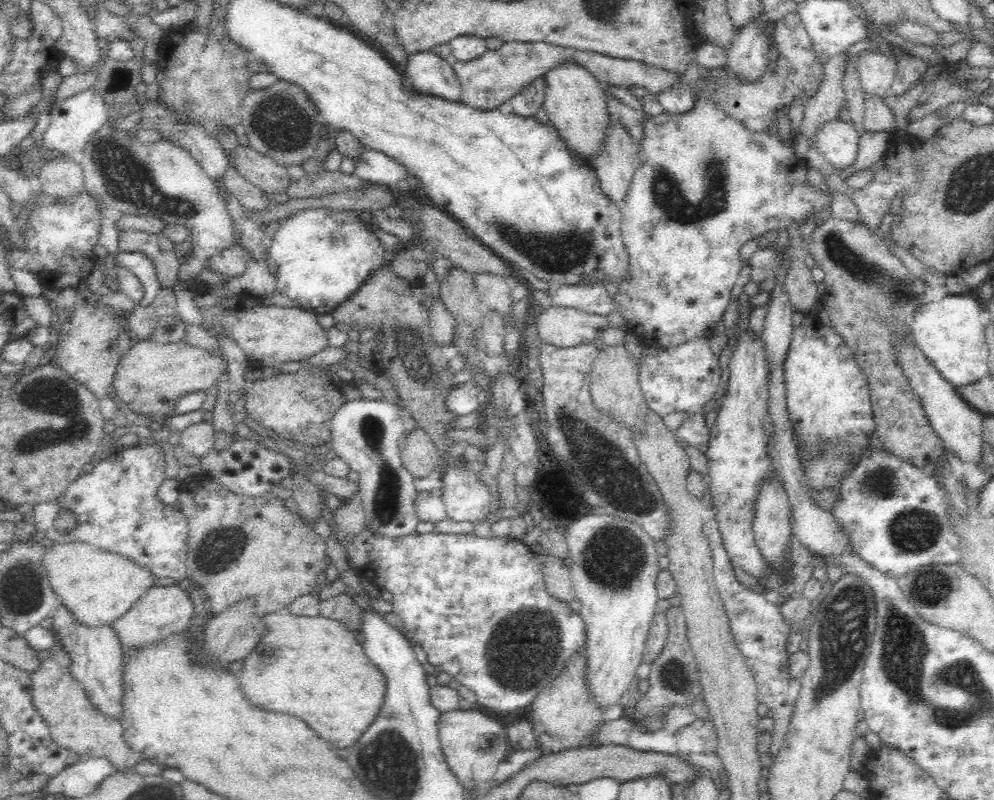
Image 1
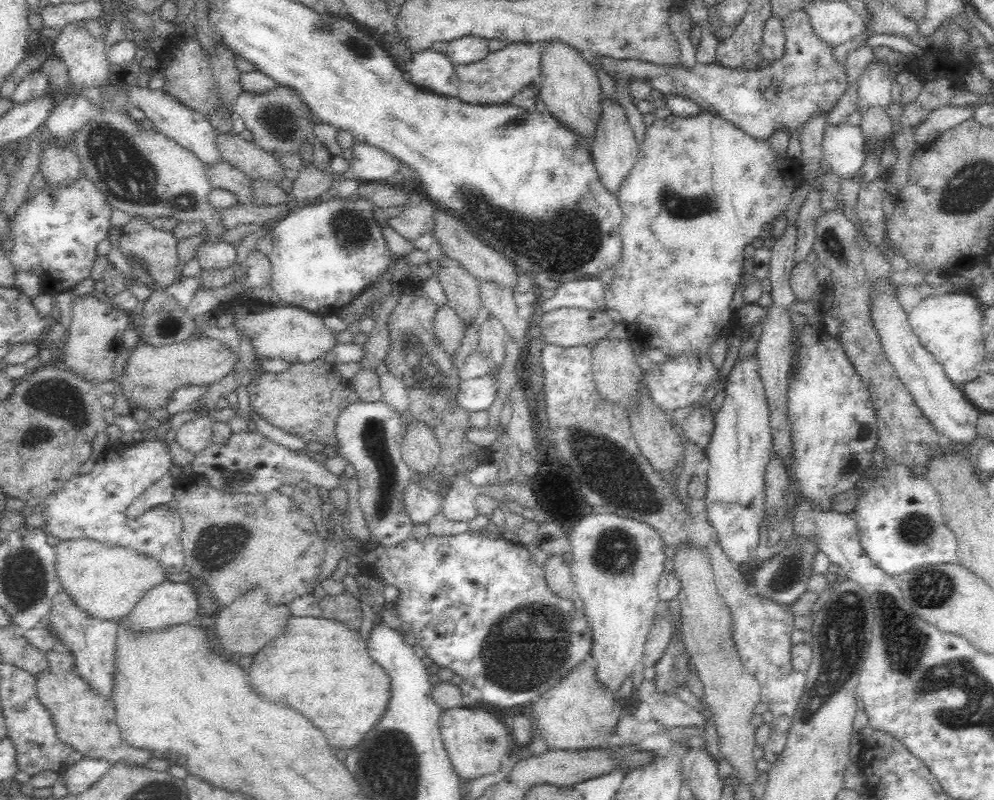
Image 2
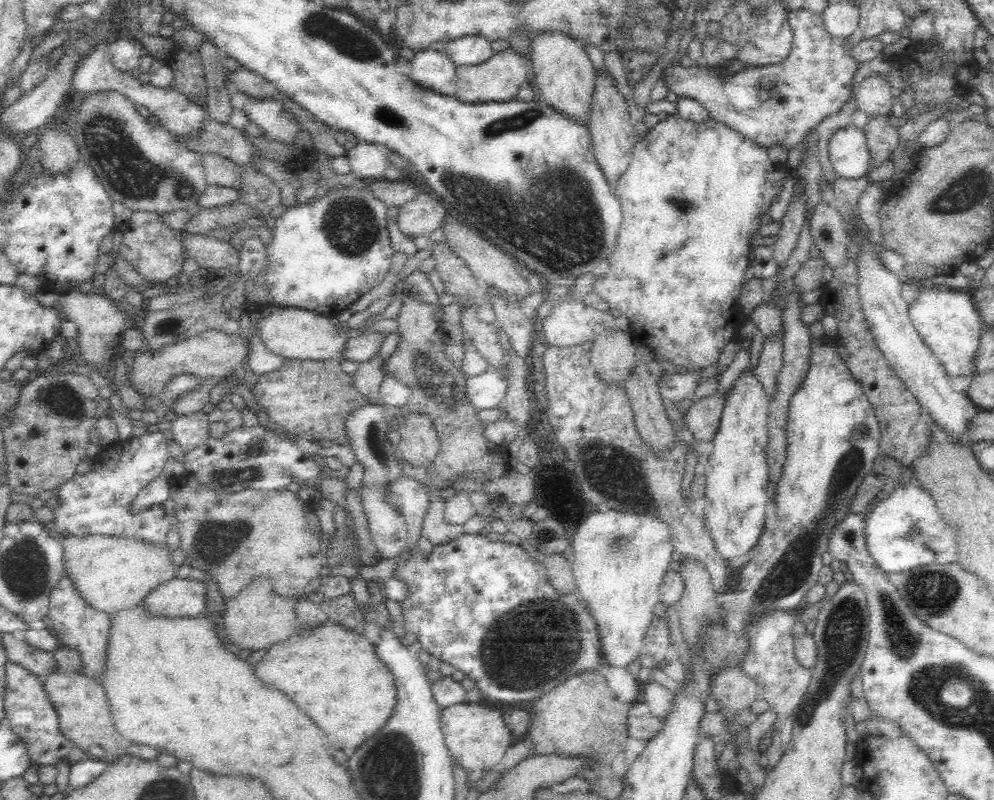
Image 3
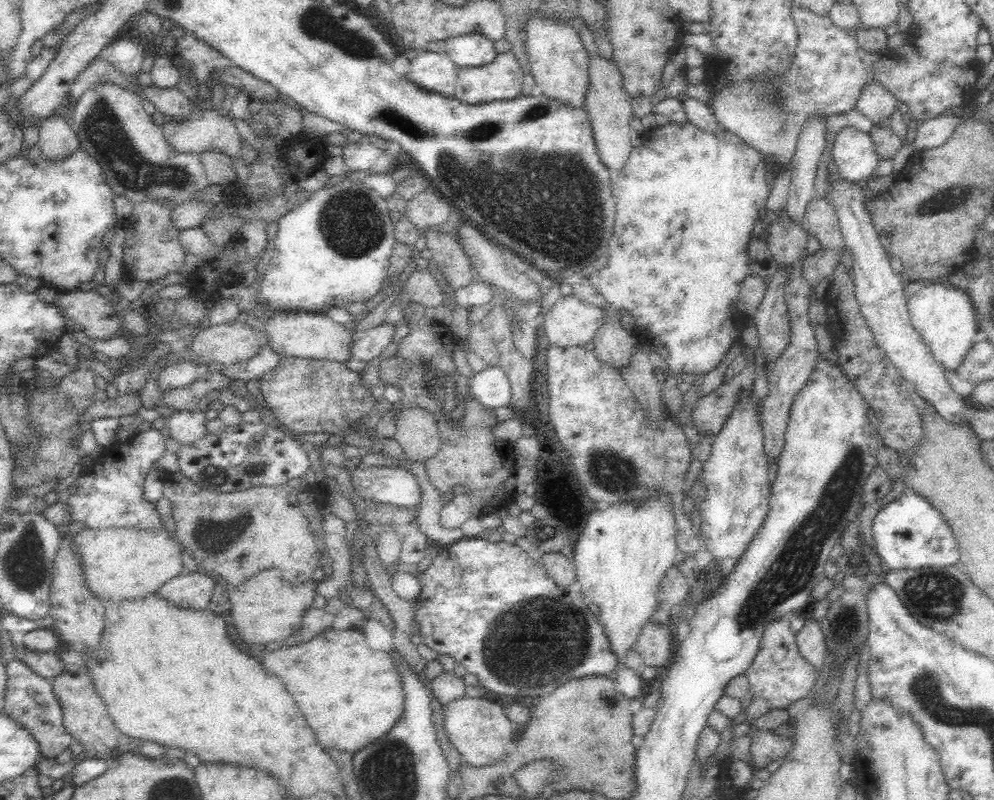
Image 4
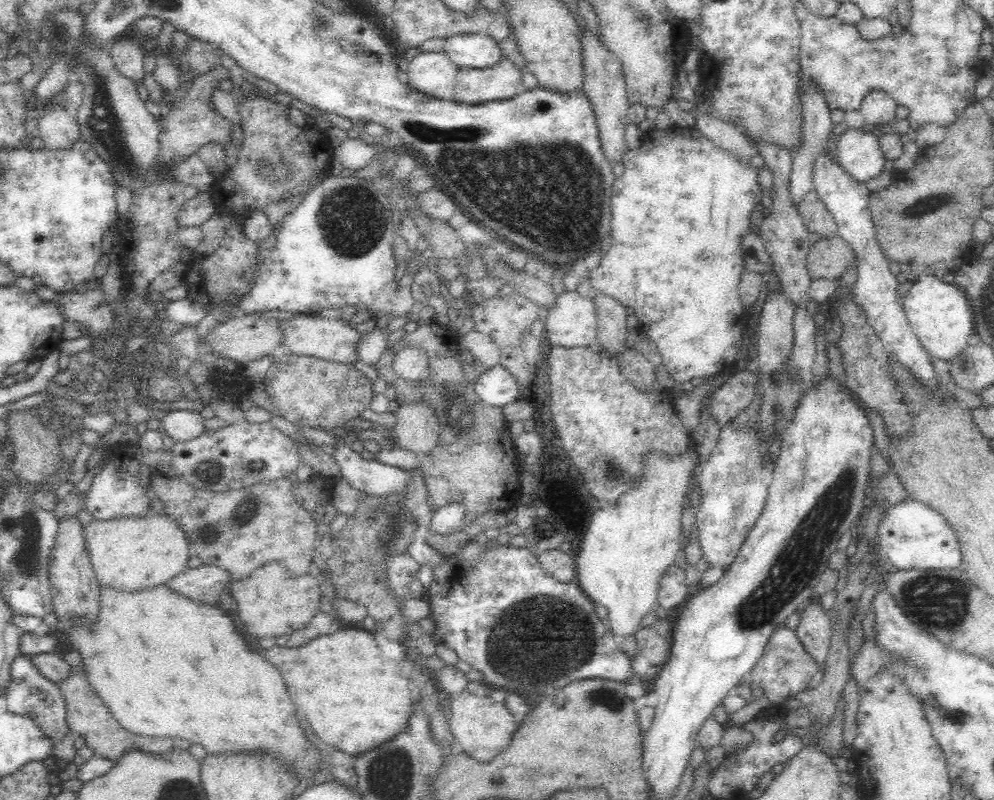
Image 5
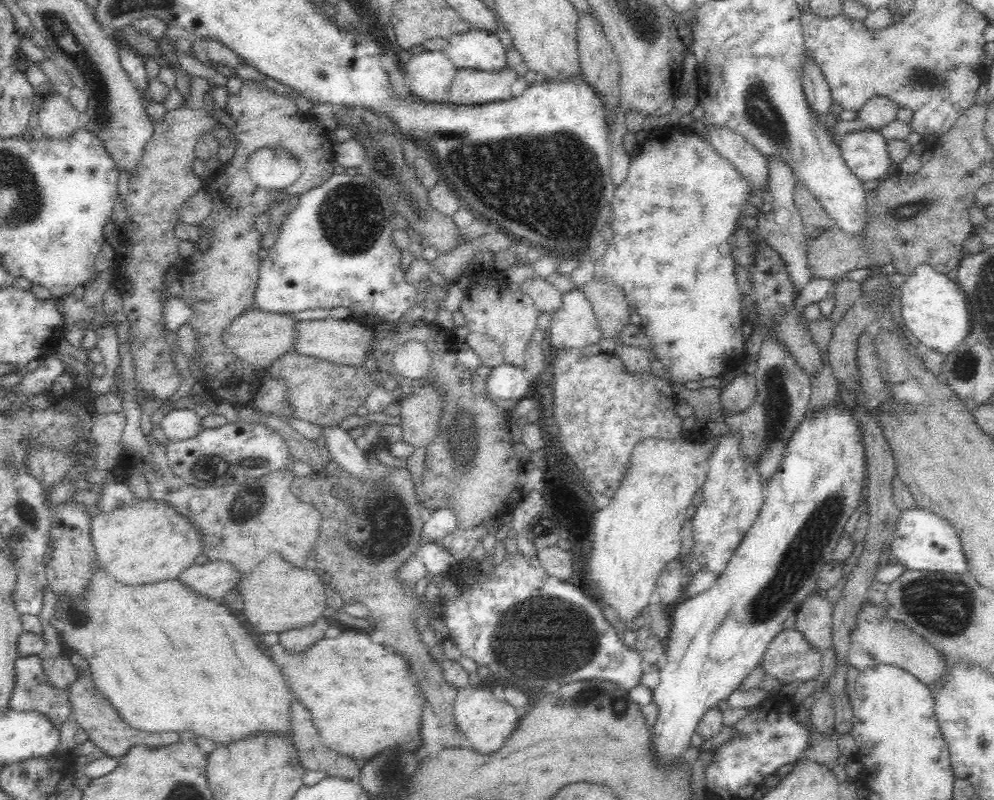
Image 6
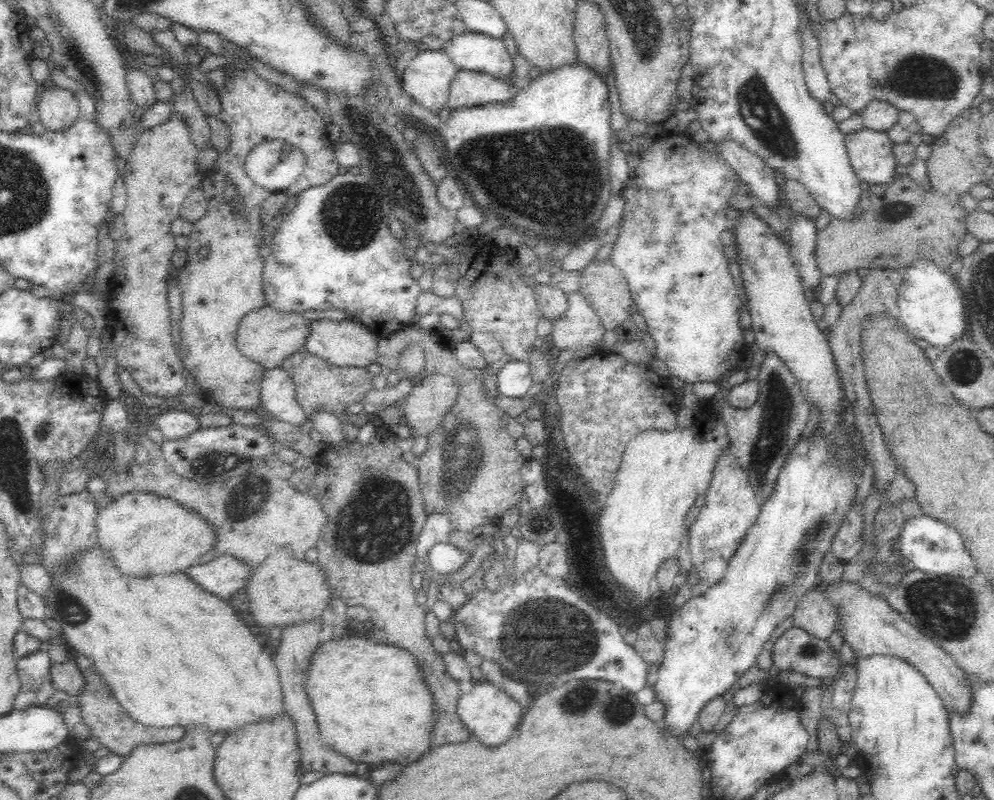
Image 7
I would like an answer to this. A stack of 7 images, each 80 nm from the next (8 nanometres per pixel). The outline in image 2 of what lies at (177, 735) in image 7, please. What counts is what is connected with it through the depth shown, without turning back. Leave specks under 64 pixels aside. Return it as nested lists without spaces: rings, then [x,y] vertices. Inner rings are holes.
[[[59,642],[55,649],[48,652],[47,658],[51,668],[35,675],[36,687],[40,701],[51,711],[58,737],[84,757],[102,759],[111,765],[122,759],[139,765],[146,764],[153,757],[152,753],[122,740],[111,699],[102,691],[92,689],[89,682],[76,674],[76,658],[73,654]]]

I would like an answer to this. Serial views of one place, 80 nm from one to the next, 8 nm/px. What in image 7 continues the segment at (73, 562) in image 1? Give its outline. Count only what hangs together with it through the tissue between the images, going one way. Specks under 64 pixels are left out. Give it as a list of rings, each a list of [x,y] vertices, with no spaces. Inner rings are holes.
[[[132,491],[110,498],[106,506],[99,509],[98,516],[96,516],[96,529],[98,529],[97,542],[104,544],[106,549],[112,551],[116,564],[124,566],[128,574],[140,575],[147,575],[148,572],[156,574],[186,571],[192,564],[198,563],[202,554],[213,550],[220,538],[218,525],[210,521],[206,515],[200,515],[200,511],[192,507],[184,507],[176,499],[140,491]]]

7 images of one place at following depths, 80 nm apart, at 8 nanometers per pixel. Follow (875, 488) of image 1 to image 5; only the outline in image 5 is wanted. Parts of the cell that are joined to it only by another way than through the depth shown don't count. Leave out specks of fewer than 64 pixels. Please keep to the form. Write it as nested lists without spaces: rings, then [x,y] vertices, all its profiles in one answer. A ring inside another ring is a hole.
[[[908,498],[906,502],[891,506],[890,512],[882,518],[878,526],[878,542],[884,557],[891,560],[893,566],[902,570],[948,570],[962,566],[960,543],[955,530],[946,519],[925,504]]]

